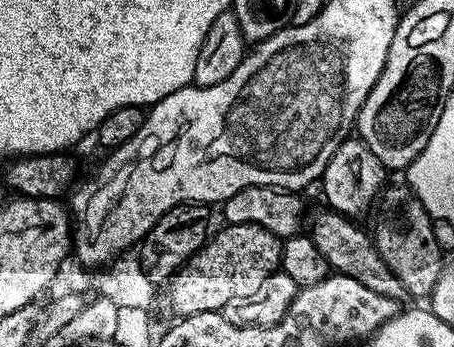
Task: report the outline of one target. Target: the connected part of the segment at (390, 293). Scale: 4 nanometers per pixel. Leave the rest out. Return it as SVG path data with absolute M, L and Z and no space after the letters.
M329 208L323 211L323 214L311 224L310 230L308 226L308 236L316 244L316 248L320 248L320 256L324 256L331 271L352 276L352 280L360 280L364 288L372 288L372 292L378 292L380 296L405 299L407 293L404 284L400 284L398 277L384 264L378 250L374 247L371 235L367 231L365 234L357 226L359 223L347 218L346 215L337 214Z

